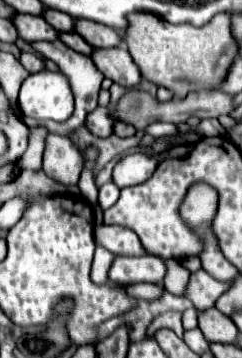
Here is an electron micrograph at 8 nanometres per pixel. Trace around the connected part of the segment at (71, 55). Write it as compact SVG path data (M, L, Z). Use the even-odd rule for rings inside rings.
M35 41L35 43L29 43L29 45L31 45L37 53L41 53L45 59L51 59L53 63L57 63L59 69L61 69L61 73L69 79L71 89L73 89L73 95L75 95L75 111L73 111L73 115L71 115L71 119L69 119L67 123L57 123L57 125L53 125L53 121L51 120L41 121L27 117L24 117L23 121L30 128L44 127L47 128L50 133L71 135L71 133L75 133L79 127L85 125L87 115L97 107L97 97L99 97L103 73L95 67L95 63L93 63L87 55L79 55L79 53L75 53L73 49L67 49L67 45L63 45L61 41L51 41L51 43L47 43L47 41Z

